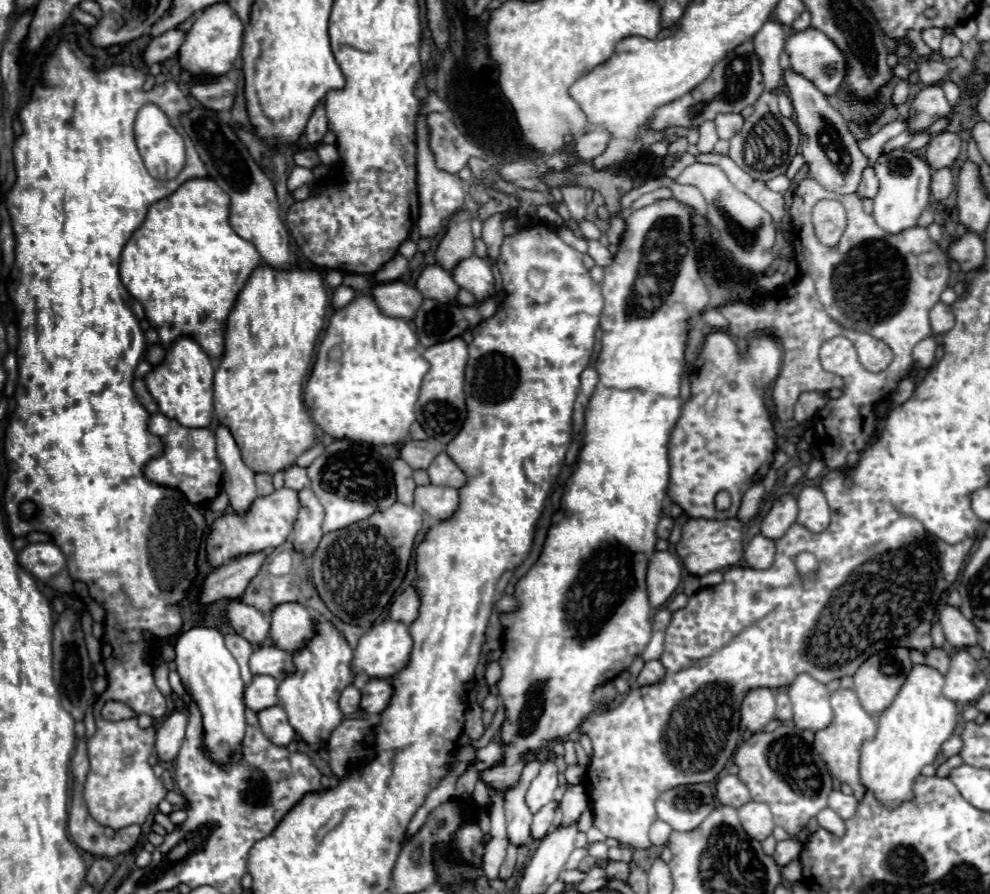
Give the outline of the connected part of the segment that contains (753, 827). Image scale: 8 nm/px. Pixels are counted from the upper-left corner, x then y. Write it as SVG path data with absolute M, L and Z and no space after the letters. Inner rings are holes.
M750 801L738 809L738 817L742 821L744 831L756 841L764 841L774 831L774 819L766 803Z

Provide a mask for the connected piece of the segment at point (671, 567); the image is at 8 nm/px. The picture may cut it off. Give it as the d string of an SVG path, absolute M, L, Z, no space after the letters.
M656 551L648 563L648 599L654 609L662 607L676 591L682 577L682 563L672 551Z

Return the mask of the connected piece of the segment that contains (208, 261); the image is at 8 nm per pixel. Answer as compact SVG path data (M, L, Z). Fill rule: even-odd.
M190 179L170 197L154 203L142 227L130 237L122 251L120 279L124 287L144 305L146 319L158 332L160 343L168 349L174 339L188 335L200 343L210 357L224 355L224 327L234 307L240 285L244 285L261 257L252 243L240 239L230 227L230 197L212 179Z

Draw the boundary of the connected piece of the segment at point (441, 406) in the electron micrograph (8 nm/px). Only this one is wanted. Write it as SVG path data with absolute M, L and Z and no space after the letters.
M462 337L436 343L424 349L422 357L430 363L428 373L424 375L420 397L416 403L416 419L424 431L438 439L440 443L450 443L456 433L462 429L466 419L466 397L464 397L464 369L468 361L468 345Z

